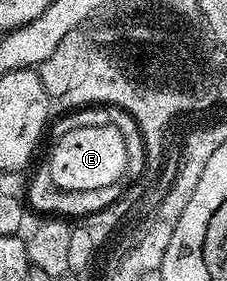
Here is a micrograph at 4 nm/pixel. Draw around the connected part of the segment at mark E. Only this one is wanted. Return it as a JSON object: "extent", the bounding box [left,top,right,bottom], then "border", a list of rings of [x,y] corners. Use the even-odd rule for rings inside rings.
{"extent":[48,126,128,190],"border":[[[115,126],[86,127],[73,129],[72,132],[58,134],[55,137],[54,147],[50,150],[48,165],[52,172],[52,178],[60,188],[66,190],[96,189],[104,185],[112,185],[119,181],[121,174],[128,170],[128,148],[124,148],[124,136]]]}

